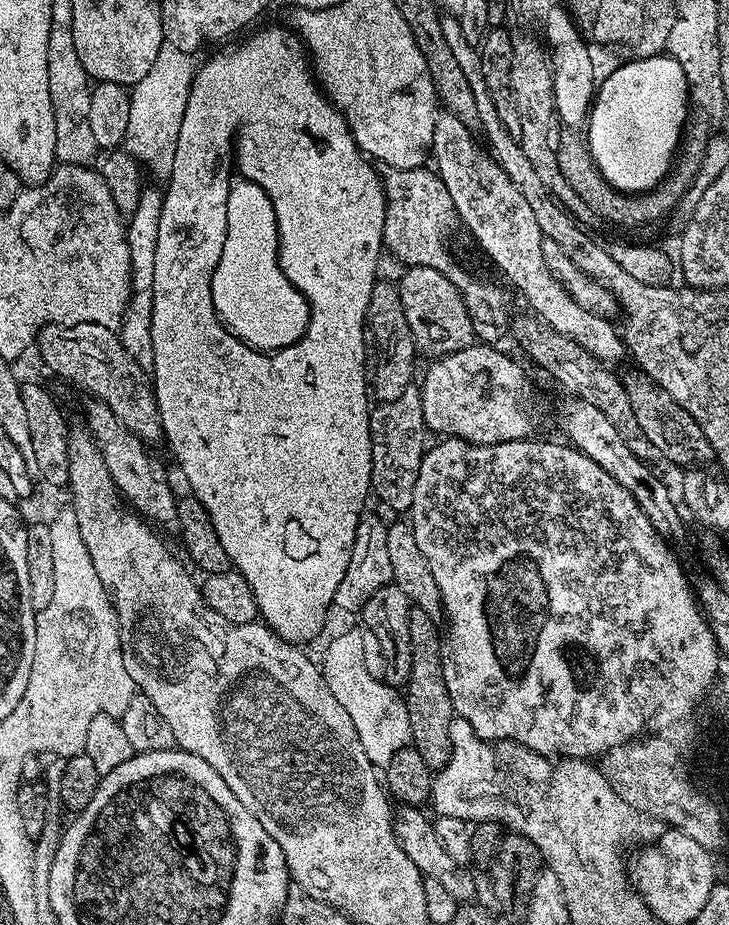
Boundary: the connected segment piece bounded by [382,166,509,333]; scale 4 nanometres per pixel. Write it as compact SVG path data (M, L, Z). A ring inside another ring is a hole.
M421 166L419 168L388 168L383 173L382 179L386 194L384 248L406 266L413 264L430 266L434 270L442 272L446 278L450 278L450 282L454 282L454 286L464 295L466 310L470 314L472 323L481 333L494 331L496 324L506 323L505 325L507 325L509 323L508 296L498 285L487 284L486 281L479 280L474 273L467 272L464 268L448 268L452 264L452 252L448 249L448 239L455 234L456 228L461 227L461 223L460 215L456 213L456 207L450 198L450 190L446 190L442 178L431 167Z

